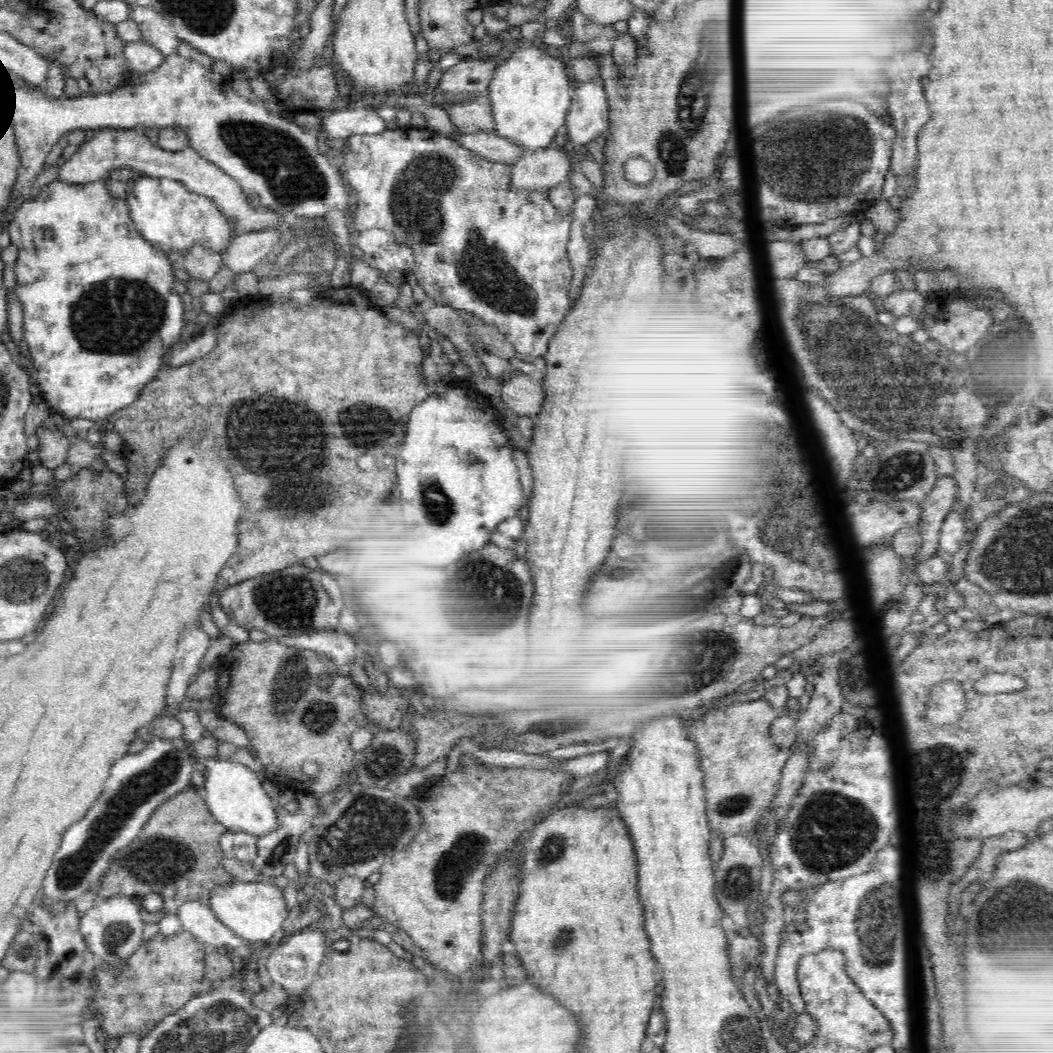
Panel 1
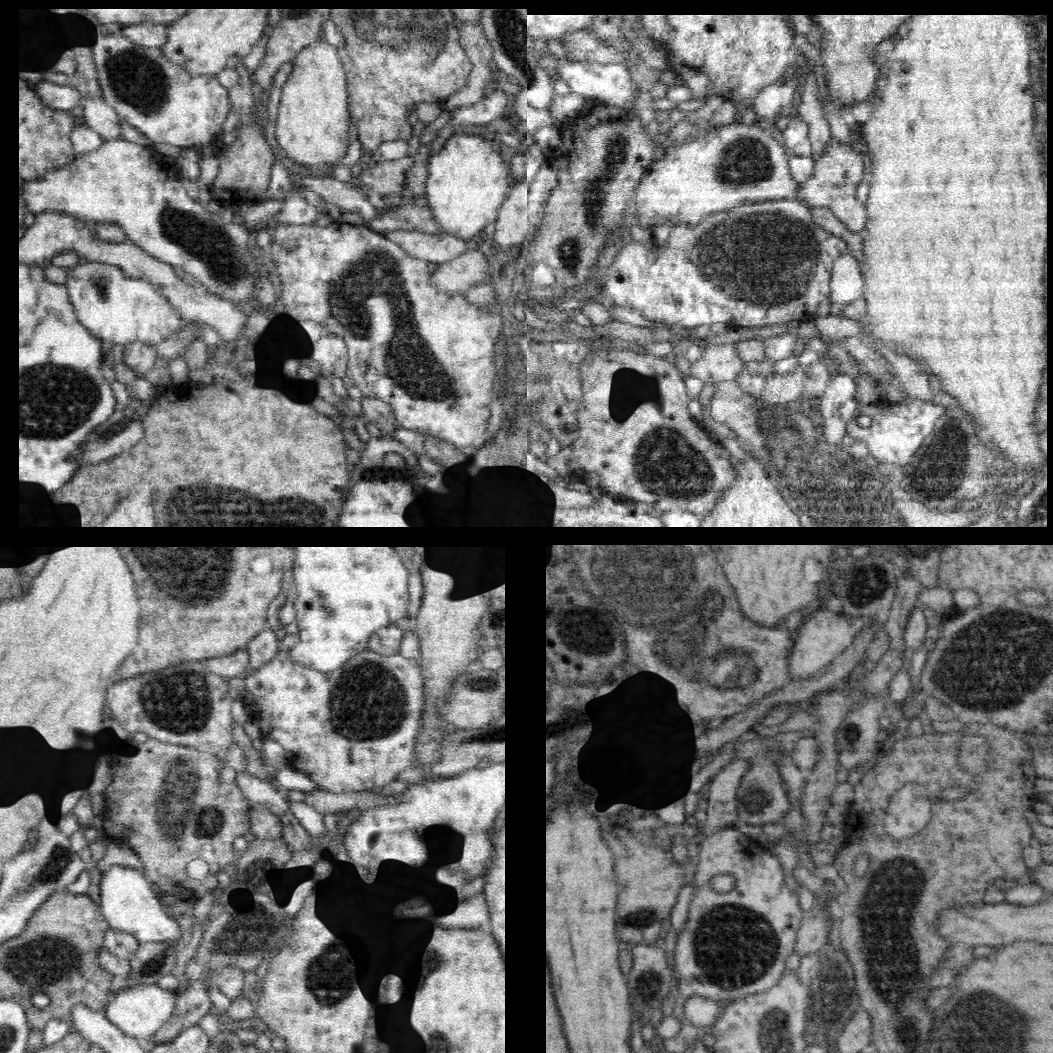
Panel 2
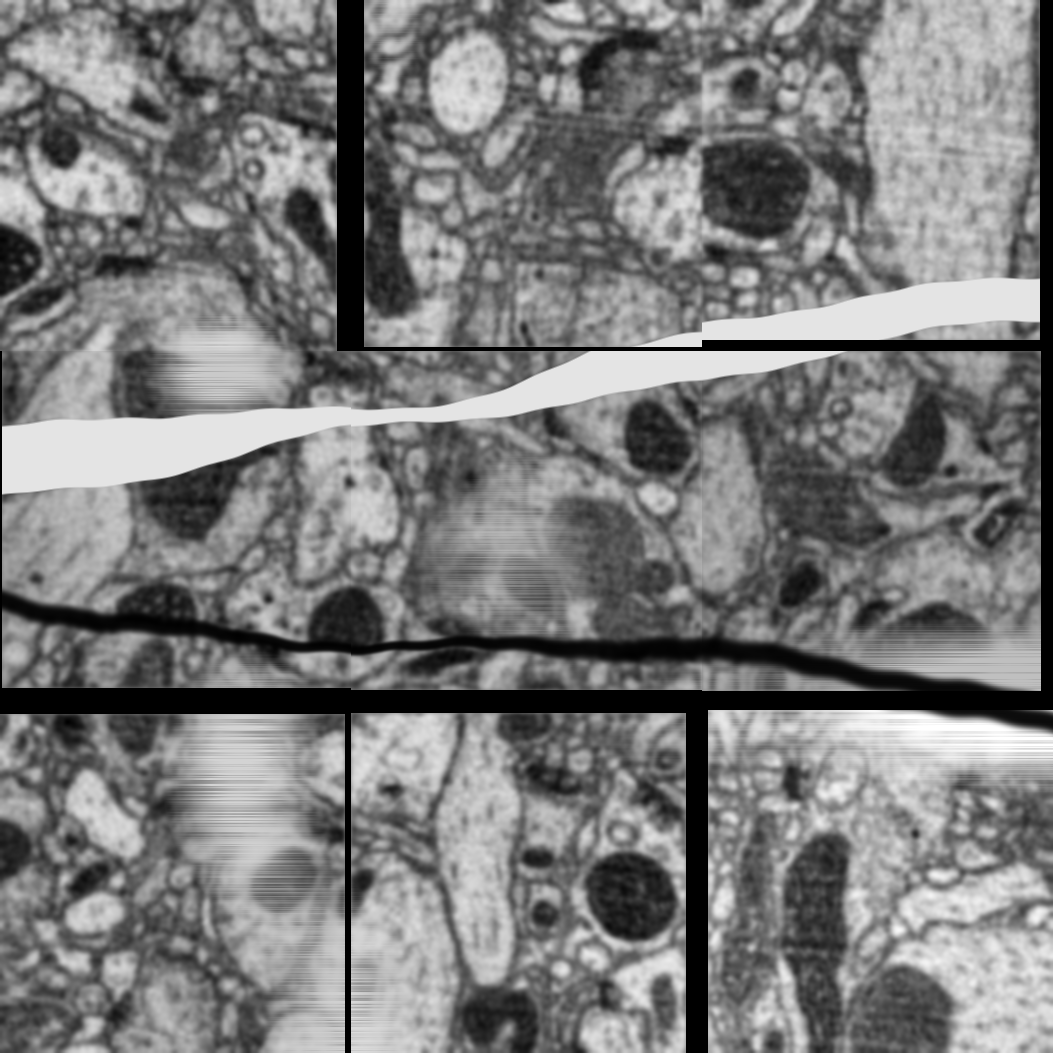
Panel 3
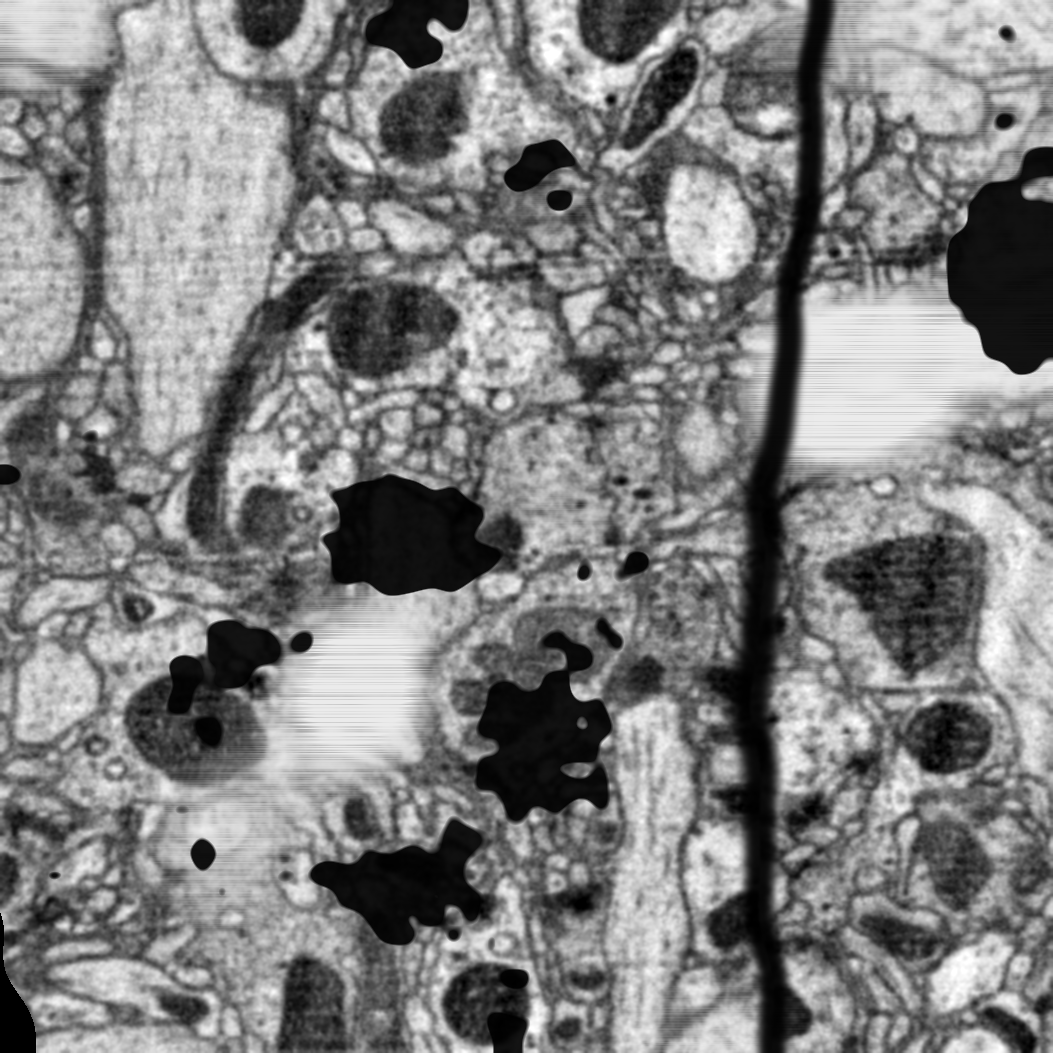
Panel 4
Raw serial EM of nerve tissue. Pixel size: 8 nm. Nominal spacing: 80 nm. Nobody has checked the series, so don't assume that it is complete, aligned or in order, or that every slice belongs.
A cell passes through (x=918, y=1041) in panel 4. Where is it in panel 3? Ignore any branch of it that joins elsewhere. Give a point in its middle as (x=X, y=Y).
(x=89, y=799)

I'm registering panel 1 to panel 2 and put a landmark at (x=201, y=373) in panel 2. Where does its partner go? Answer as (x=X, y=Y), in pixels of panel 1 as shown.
(x=263, y=287)

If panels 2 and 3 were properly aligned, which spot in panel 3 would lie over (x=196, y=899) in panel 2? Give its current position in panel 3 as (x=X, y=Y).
(x=154, y=797)

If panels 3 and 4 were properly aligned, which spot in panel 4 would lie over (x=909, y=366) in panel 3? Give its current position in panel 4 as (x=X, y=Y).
(x=225, y=451)

